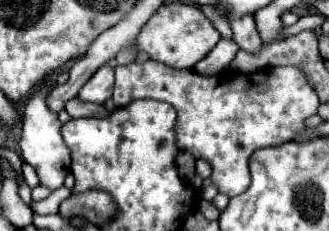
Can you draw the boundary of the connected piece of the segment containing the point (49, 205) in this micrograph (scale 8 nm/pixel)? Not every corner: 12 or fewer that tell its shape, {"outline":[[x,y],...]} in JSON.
{"outline":[[65,187],[55,189],[43,201],[31,201],[37,215],[57,213],[59,203],[69,197]]}

